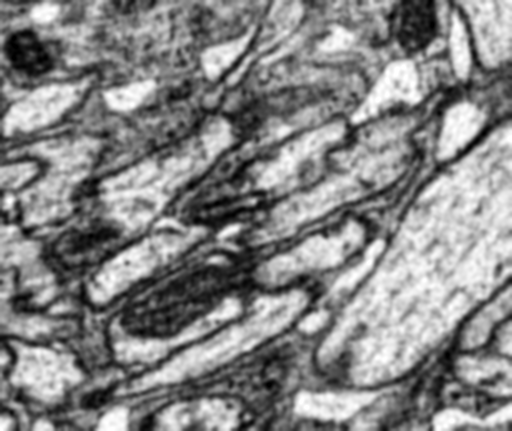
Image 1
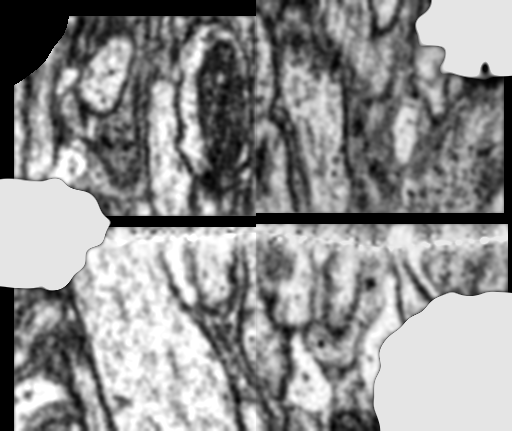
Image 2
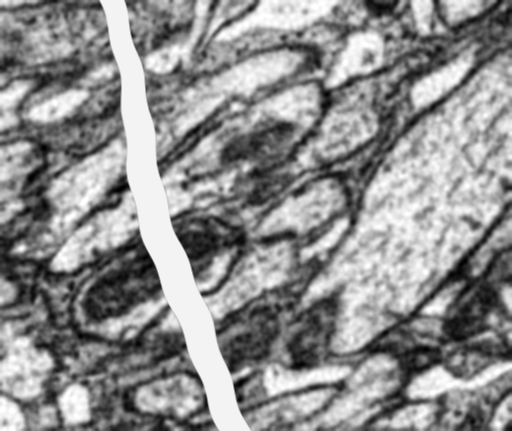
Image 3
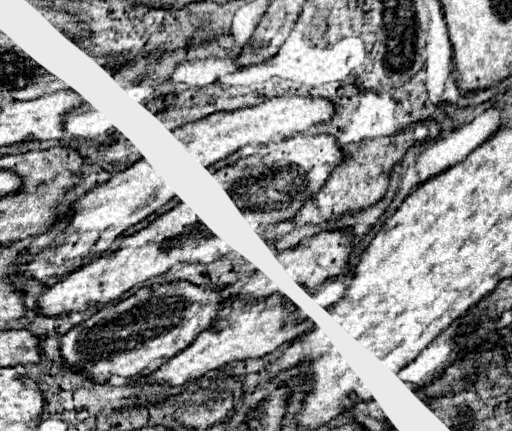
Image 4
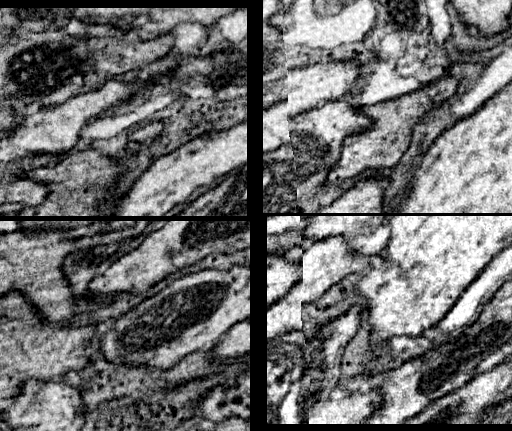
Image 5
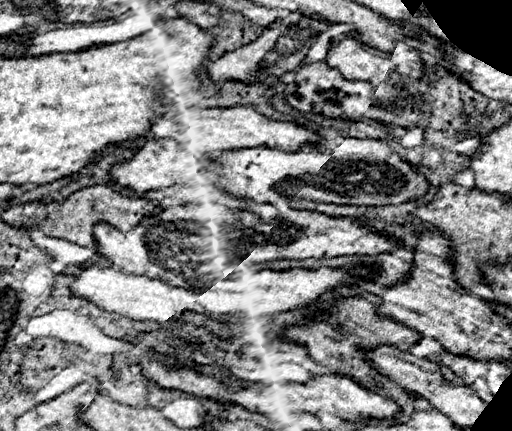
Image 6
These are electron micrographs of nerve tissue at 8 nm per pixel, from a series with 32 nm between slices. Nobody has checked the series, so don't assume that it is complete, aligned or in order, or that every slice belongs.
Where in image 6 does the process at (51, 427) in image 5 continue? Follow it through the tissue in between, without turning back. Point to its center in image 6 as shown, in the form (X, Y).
(511, 159)

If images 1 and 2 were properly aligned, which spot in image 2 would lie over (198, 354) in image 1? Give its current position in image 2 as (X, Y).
(165, 94)

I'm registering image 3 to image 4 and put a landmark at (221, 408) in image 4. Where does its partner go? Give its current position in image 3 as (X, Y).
(261, 337)

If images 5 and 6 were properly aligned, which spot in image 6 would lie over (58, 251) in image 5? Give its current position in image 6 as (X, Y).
(408, 295)

